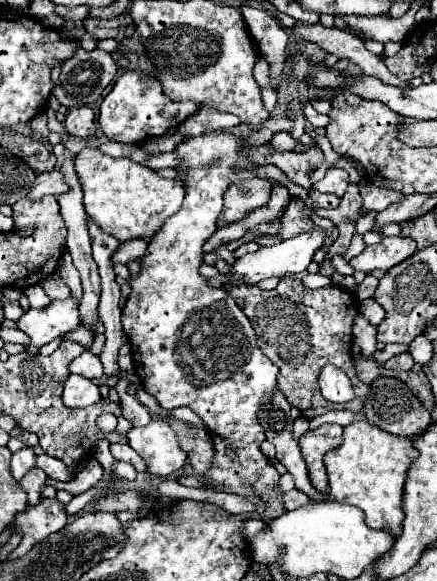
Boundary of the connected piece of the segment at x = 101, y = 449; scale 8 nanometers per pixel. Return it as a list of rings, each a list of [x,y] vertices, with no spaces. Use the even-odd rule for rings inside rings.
[[[106,438],[98,440],[98,444],[94,446],[94,458],[96,458],[96,460],[102,464],[102,468],[104,468],[104,470],[110,474],[110,468],[112,468],[114,458],[112,458],[112,454],[110,454],[108,446],[110,446],[110,442],[108,442]]]

